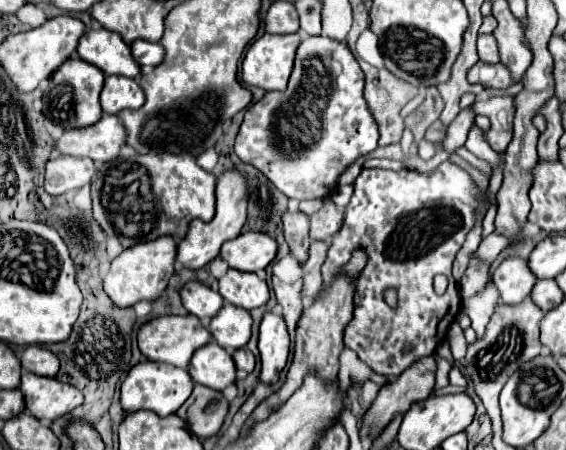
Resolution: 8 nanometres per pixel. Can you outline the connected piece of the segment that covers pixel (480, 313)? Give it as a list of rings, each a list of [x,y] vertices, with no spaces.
[[[486,284],[486,288],[480,294],[462,302],[462,312],[472,320],[472,328],[476,330],[478,338],[484,336],[484,328],[490,316],[494,314],[496,302],[498,302],[498,290],[494,288],[494,284]]]

